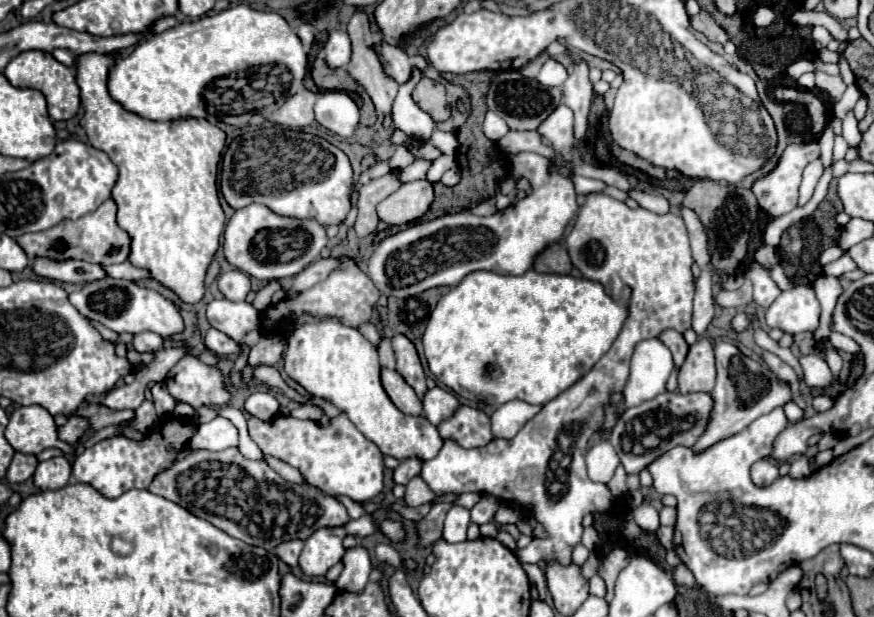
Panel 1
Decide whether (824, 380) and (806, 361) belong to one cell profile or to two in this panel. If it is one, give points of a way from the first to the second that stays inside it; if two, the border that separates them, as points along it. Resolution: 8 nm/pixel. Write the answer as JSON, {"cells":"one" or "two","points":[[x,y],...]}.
{"cells":"one","points":[[814,370]]}

